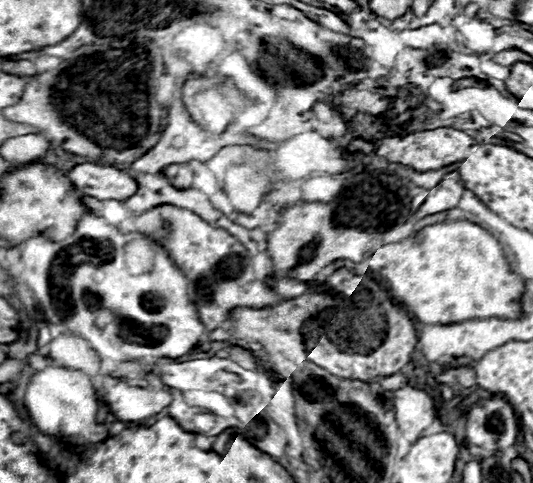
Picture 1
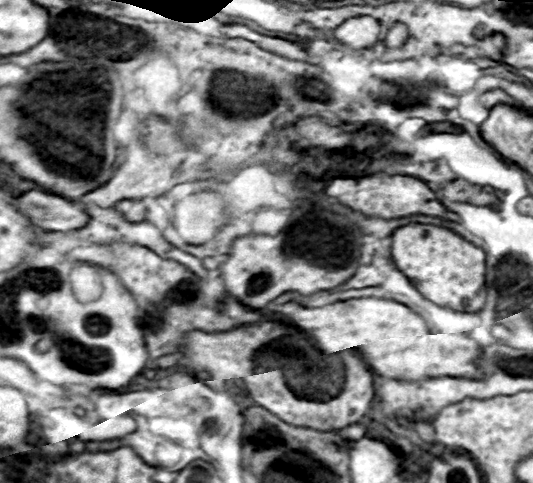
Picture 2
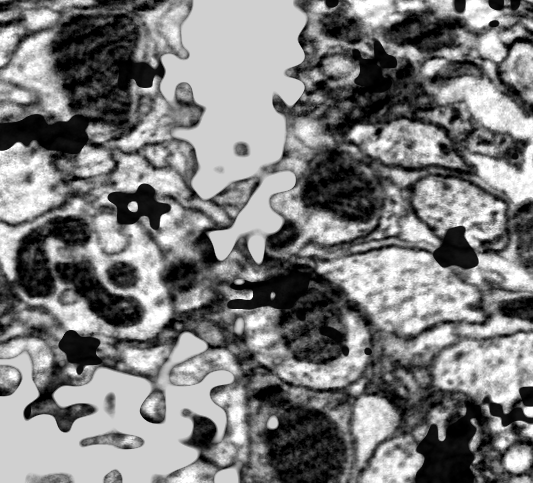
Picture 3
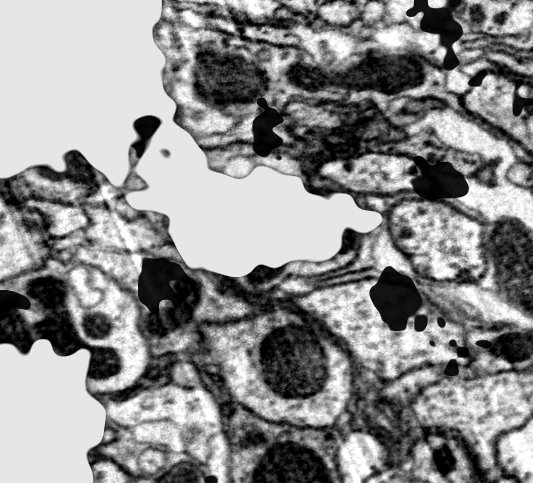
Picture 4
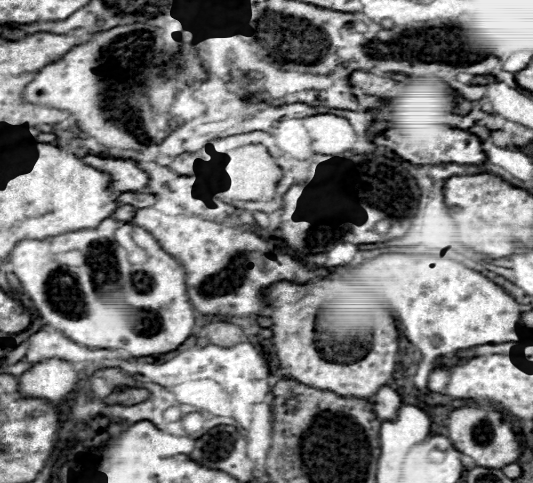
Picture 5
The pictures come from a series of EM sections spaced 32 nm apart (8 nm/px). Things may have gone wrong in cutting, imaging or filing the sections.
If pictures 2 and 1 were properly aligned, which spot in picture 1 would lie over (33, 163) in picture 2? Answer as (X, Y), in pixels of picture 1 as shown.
(83, 138)

